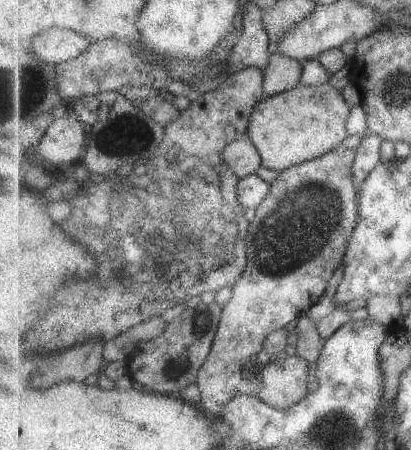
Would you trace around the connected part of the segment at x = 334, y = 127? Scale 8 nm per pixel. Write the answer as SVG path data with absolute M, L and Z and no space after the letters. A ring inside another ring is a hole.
M301 83L288 92L267 97L264 103L259 102L254 110L248 129L248 138L261 152L263 166L283 173L292 167L317 159L341 146L343 141L351 135L347 129L347 121L351 117L352 107L345 101L343 92L334 85L306 86Z

